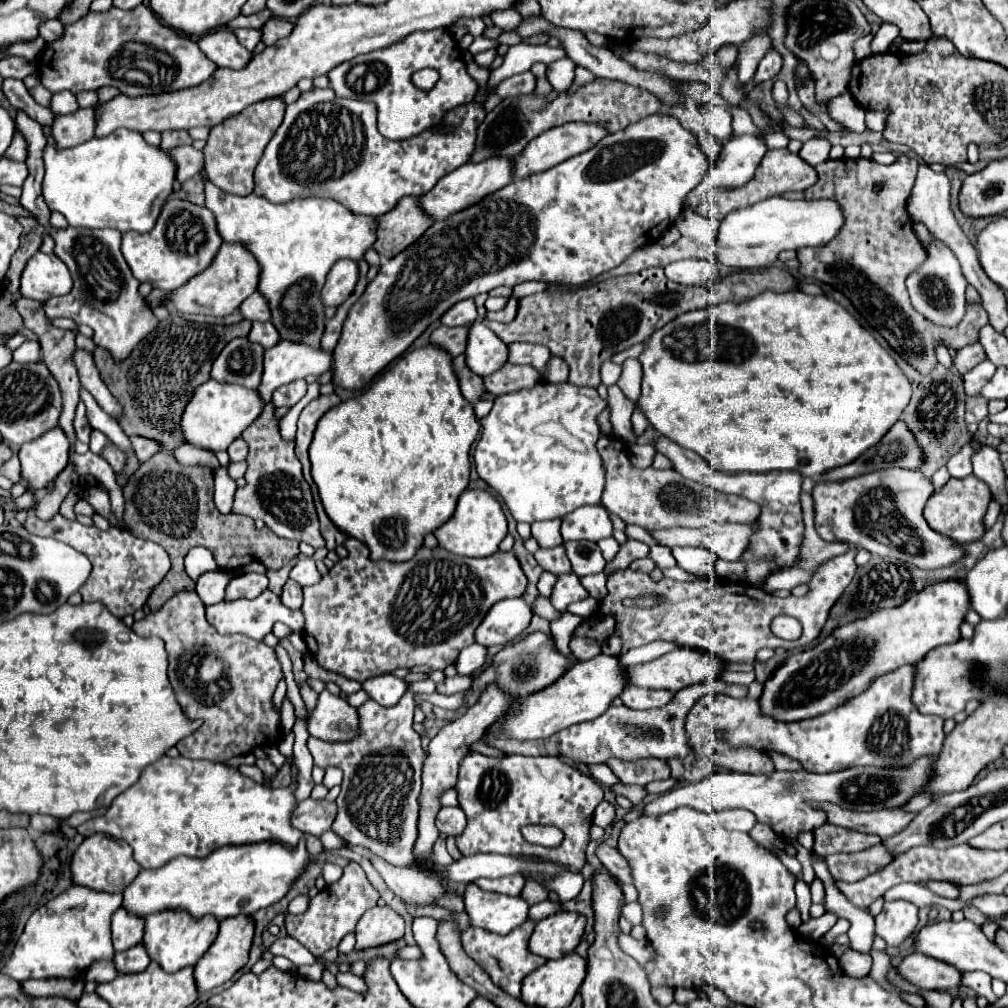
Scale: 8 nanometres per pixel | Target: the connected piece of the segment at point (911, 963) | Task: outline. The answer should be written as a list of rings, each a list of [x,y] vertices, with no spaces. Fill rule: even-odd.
[[[912,953],[908,955],[900,967],[898,973],[908,979],[910,983],[922,987],[922,989],[954,989],[962,983],[962,971],[958,971],[954,965],[932,959],[924,953]]]

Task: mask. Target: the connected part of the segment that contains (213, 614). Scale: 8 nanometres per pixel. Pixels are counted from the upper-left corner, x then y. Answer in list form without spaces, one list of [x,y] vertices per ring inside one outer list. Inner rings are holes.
[[[268,589],[262,595],[258,595],[256,599],[252,599],[252,601],[250,599],[238,599],[238,601],[222,601],[222,603],[216,603],[216,605],[208,605],[206,607],[206,617],[216,627],[216,631],[220,635],[242,633],[242,635],[252,637],[256,641],[262,641],[272,631],[276,621],[288,625],[296,633],[302,633],[302,627],[304,627],[304,615],[300,611],[290,611],[288,607],[284,607],[280,597],[274,595]]]

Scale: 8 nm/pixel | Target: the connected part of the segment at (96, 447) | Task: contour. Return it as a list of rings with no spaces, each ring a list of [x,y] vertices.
[[[92,431],[92,435],[90,435],[90,451],[92,451],[92,453],[102,451],[102,447],[104,447],[106,443],[110,443],[110,439],[108,439],[104,433]]]

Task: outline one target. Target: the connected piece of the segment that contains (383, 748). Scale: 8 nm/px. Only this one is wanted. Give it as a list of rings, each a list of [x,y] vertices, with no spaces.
[[[404,693],[402,699],[394,707],[378,707],[374,701],[366,701],[358,711],[358,735],[350,741],[322,741],[308,737],[308,749],[314,757],[316,767],[338,767],[344,773],[342,791],[336,799],[338,815],[332,823],[332,831],[346,845],[362,845],[372,853],[380,855],[388,863],[396,867],[410,867],[412,863],[412,847],[418,837],[418,795],[420,795],[420,775],[426,753],[420,747],[420,735],[412,729],[412,713],[414,713],[414,695]]]

